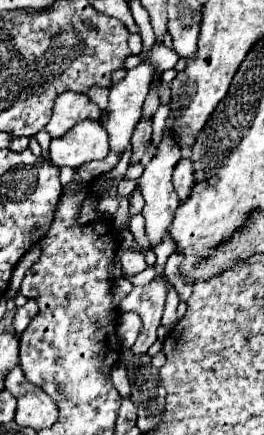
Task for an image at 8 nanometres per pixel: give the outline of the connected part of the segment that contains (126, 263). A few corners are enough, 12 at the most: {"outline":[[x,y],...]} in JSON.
{"outline":[[122,248],[120,264],[126,276],[140,274],[146,258],[138,250]]}

